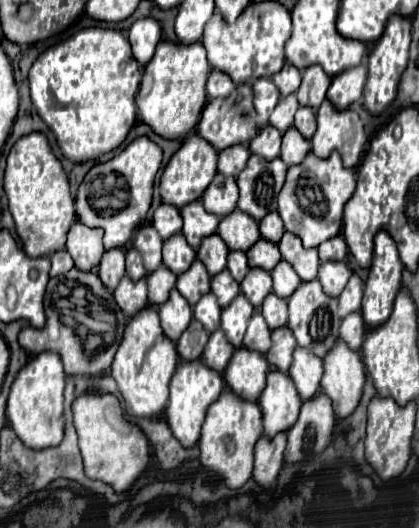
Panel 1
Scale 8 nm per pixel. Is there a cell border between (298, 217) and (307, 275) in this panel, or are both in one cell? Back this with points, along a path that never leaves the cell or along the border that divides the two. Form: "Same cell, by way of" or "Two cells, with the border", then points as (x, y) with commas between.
Two cells, with the border (286, 232), (290, 232), (290, 234), (298, 236), (304, 248), (317, 249)

